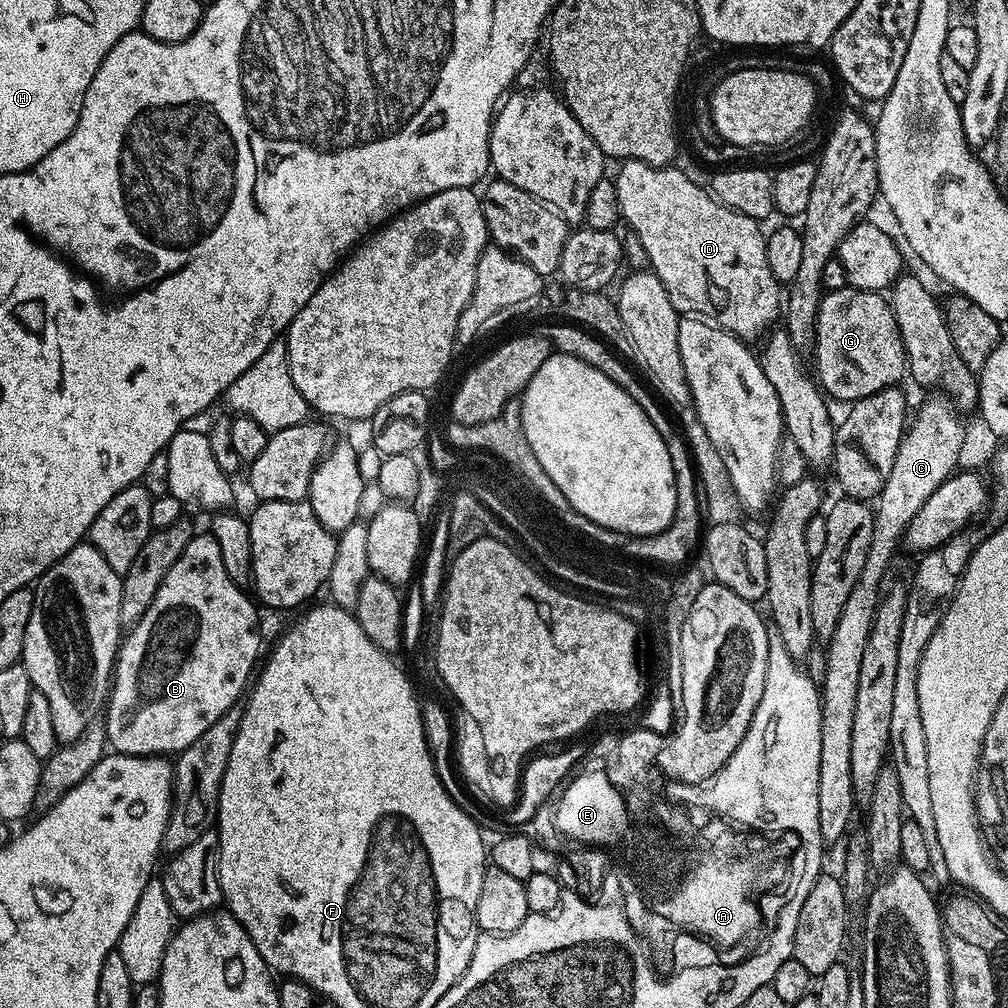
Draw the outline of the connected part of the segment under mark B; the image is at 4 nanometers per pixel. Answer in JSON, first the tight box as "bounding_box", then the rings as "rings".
{"bounding_box":[106,534,261,758],"rings":[[[211,534],[193,535],[192,541],[186,546],[186,550],[180,555],[178,562],[174,562],[174,566],[166,574],[162,586],[158,586],[158,594],[154,594],[154,602],[150,604],[150,610],[127,633],[118,653],[118,659],[114,665],[114,683],[110,699],[106,705],[106,720],[108,716],[106,740],[111,747],[112,744],[116,747],[113,749],[117,753],[126,756],[162,756],[168,758],[173,754],[185,752],[194,742],[198,742],[198,738],[202,738],[202,734],[206,734],[206,730],[210,730],[210,726],[214,726],[214,722],[218,722],[218,718],[222,718],[222,714],[237,707],[239,700],[236,699],[243,694],[247,684],[249,687],[254,676],[254,669],[261,659],[260,620],[256,617],[257,605],[254,603],[253,597],[249,593],[248,597],[244,591],[245,589],[241,585],[236,584],[230,578],[230,574],[226,574],[226,566],[222,566],[222,550],[218,548],[216,539]]]}

